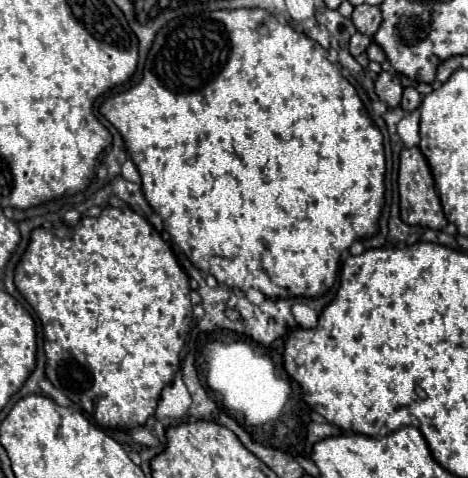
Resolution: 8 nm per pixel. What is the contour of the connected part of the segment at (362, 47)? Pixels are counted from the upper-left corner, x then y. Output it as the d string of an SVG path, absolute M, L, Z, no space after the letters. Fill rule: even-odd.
M357 32L357 34L349 40L349 54L351 54L353 58L357 58L359 54L363 54L363 52L367 50L369 44L371 44L371 38L365 36L365 34L361 34L361 32Z

